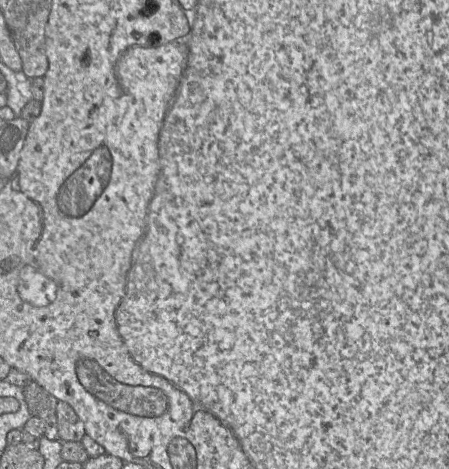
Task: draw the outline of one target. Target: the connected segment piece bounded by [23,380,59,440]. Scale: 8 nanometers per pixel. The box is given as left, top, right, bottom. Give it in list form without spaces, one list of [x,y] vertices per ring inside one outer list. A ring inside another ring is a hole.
[[[36,381],[24,389],[24,396],[31,415],[45,423],[44,435],[49,440],[58,440],[57,403],[58,399]]]

